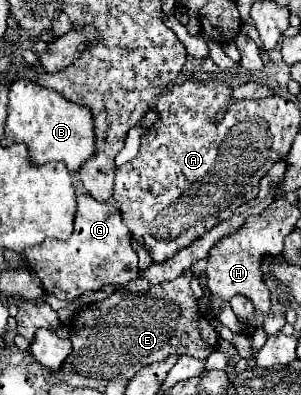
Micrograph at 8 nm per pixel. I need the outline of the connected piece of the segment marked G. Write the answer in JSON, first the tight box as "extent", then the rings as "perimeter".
{"extent":[26,194,138,300],"perimeter":[[[80,194],[76,202],[80,220],[74,220],[72,236],[66,242],[47,238],[33,247],[33,256],[26,256],[43,289],[60,300],[74,300],[84,292],[102,290],[106,284],[128,284],[138,278],[138,256],[132,248],[132,234],[122,220],[122,212],[112,202],[100,204],[88,194]]]}

